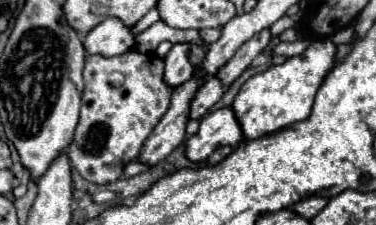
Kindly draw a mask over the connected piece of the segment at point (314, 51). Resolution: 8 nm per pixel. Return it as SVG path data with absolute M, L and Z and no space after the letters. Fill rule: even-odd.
M328 38L314 40L302 56L292 56L284 64L270 66L268 70L252 76L234 98L232 110L236 112L236 118L242 126L244 138L260 138L264 134L276 132L284 126L290 126L294 122L306 120L310 116L316 90L320 88L326 74L336 64L336 44Z

